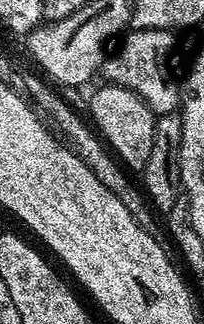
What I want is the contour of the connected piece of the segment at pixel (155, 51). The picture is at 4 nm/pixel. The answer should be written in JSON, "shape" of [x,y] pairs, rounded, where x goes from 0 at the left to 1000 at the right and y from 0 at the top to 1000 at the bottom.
{"shape":[[[652,90],[515,188],[505,238],[529,238],[515,244],[544,262],[593,265],[681,293],[770,358],[868,349],[892,327],[892,253],[863,244],[863,216],[843,207],[843,188],[863,179],[863,117],[868,108],[833,93]]]}

